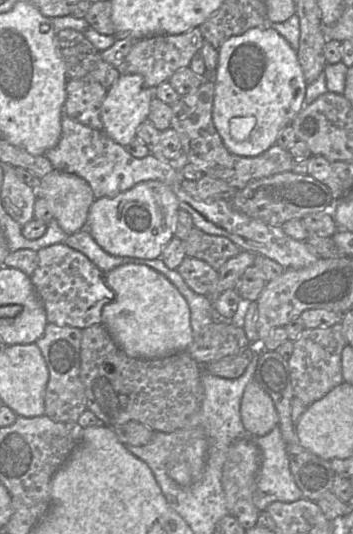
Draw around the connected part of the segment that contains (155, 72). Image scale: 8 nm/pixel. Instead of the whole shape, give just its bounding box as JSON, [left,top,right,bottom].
[117,27,204,89]

